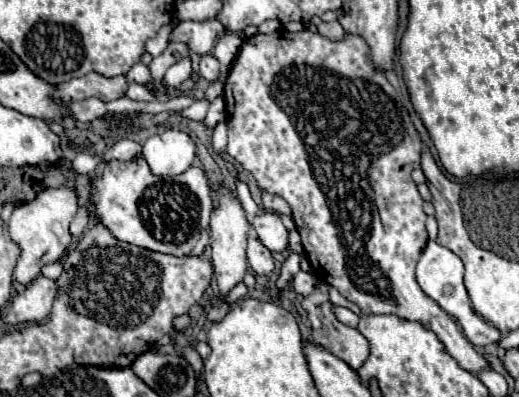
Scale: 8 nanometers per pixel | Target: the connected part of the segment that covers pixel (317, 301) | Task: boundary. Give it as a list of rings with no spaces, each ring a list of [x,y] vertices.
[[[319,283],[307,297],[303,297],[301,301],[303,309],[307,311],[307,317],[311,321],[311,329],[313,329],[313,339],[327,347],[331,353],[335,353],[339,359],[343,359],[347,365],[351,365],[353,369],[359,369],[363,367],[365,359],[369,357],[369,343],[367,339],[357,331],[357,329],[351,329],[351,327],[345,327],[343,323],[337,321],[337,317],[333,315],[333,303],[329,301],[329,285],[327,283]]]

